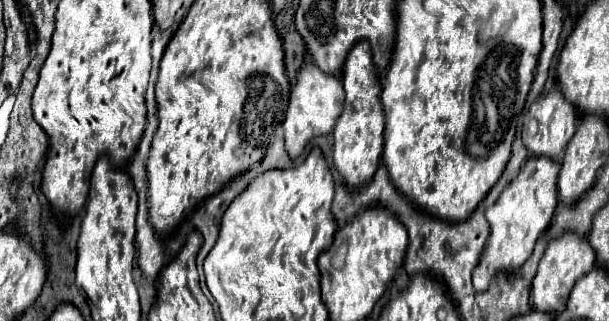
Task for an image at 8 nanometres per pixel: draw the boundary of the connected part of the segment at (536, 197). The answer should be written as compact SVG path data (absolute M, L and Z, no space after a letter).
M530 157L518 173L518 177L498 197L498 201L490 209L486 209L490 237L484 247L480 265L474 269L472 277L474 287L478 291L484 291L488 287L494 273L522 267L526 259L532 255L534 243L550 225L550 219L558 203L558 169L560 165L556 161L550 161L550 157Z

